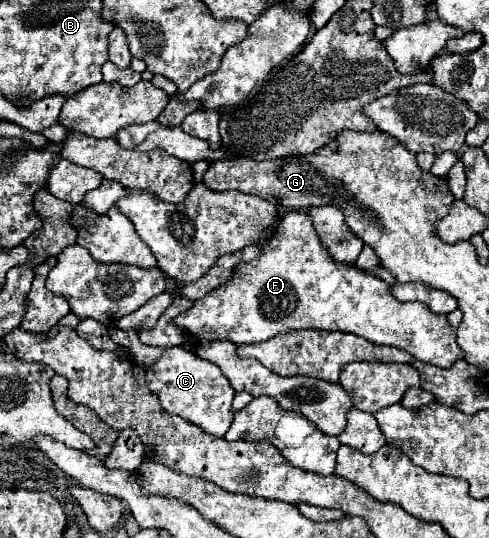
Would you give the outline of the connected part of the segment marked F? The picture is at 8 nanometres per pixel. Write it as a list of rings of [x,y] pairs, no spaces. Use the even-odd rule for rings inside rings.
[[[285,212],[277,218],[277,222],[269,228],[269,238],[263,242],[263,252],[259,258],[247,264],[239,264],[233,278],[207,294],[205,298],[197,300],[195,306],[181,316],[175,318],[175,324],[187,332],[191,332],[199,342],[203,340],[219,340],[227,338],[235,344],[253,344],[265,342],[281,332],[289,330],[341,330],[363,336],[373,344],[397,346],[399,350],[409,352],[421,362],[451,368],[457,360],[463,358],[461,348],[455,340],[455,328],[447,322],[445,314],[433,314],[421,302],[399,302],[391,292],[389,284],[379,280],[373,274],[367,274],[353,264],[337,264],[329,258],[327,248],[321,244],[311,220],[303,212]]]

